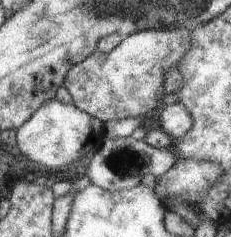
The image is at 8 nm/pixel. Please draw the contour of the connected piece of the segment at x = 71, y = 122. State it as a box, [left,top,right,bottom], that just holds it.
[16,98,105,169]

